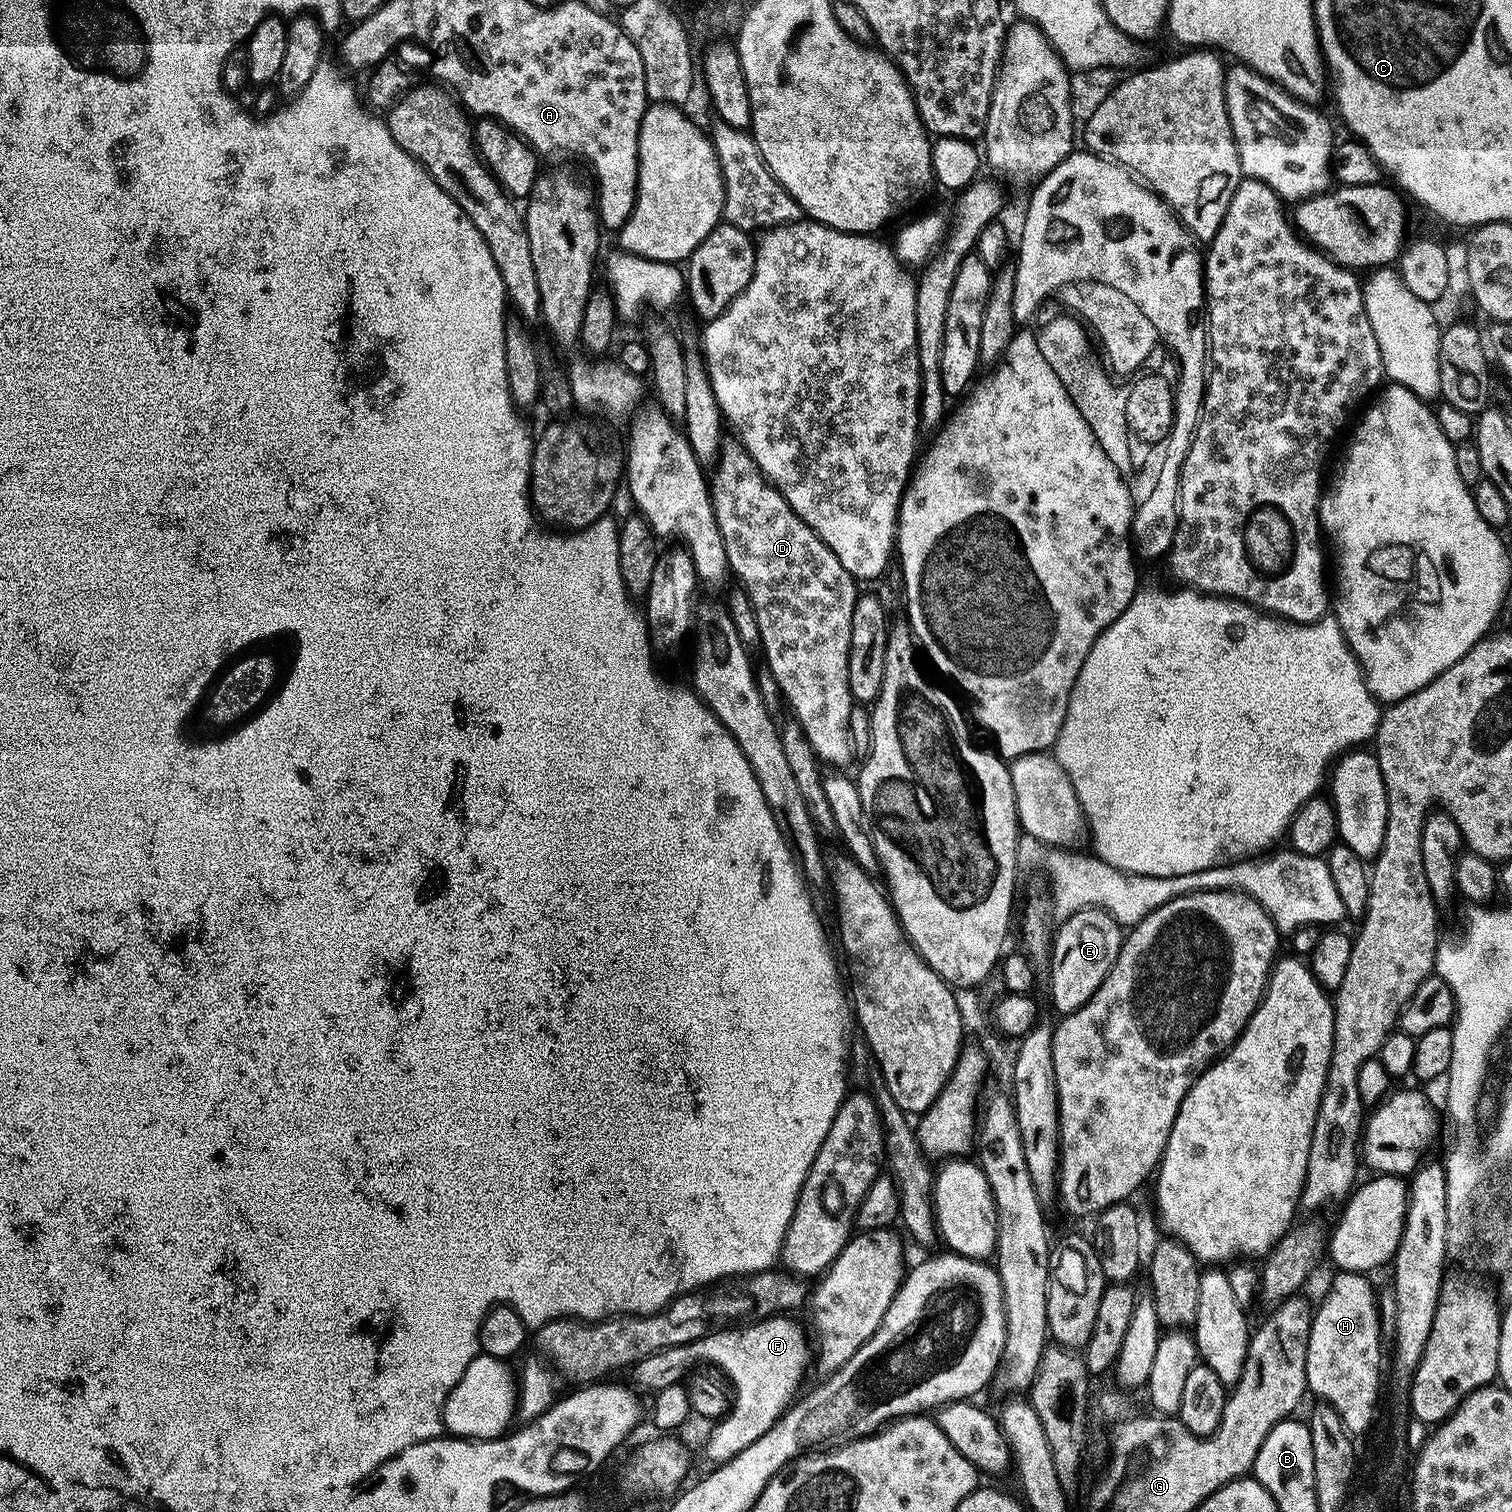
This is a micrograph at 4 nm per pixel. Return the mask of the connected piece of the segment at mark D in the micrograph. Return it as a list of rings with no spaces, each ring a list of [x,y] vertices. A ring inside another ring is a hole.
[[[728,440],[722,444],[719,460],[713,473],[715,473],[714,478],[711,477],[710,480],[712,509],[716,515],[718,530],[722,534],[722,542],[726,546],[726,558],[731,575],[740,579],[740,584],[744,587],[749,602],[752,603],[752,612],[756,615],[756,628],[760,631],[760,644],[764,647],[765,658],[768,659],[766,668],[777,680],[787,707],[789,709],[792,707],[791,715],[801,724],[801,728],[817,757],[825,765],[827,765],[826,763],[833,764],[836,767],[833,769],[844,770],[846,769],[844,767],[854,760],[851,730],[849,729],[854,701],[850,694],[850,682],[848,681],[848,655],[850,654],[850,621],[854,619],[854,602],[858,595],[857,581],[848,573],[846,566],[842,566],[842,562],[838,562],[834,550],[830,550],[830,546],[826,546],[826,542],[822,542],[822,538],[818,538],[818,534],[814,534],[814,530],[810,526],[806,526],[806,522],[802,522],[802,518],[798,518],[798,514],[794,514],[790,502],[786,502],[784,495],[773,484],[767,482],[765,476],[761,474],[760,467],[750,458],[739,441]]]

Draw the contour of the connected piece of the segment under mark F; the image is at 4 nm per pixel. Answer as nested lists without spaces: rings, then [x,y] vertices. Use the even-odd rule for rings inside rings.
[[[777,1314],[757,1319],[757,1324],[749,1328],[728,1326],[723,1330],[712,1330],[707,1336],[699,1336],[689,1344],[679,1344],[650,1354],[631,1369],[630,1374],[636,1379],[635,1387],[652,1388],[651,1391],[657,1394],[664,1387],[679,1381],[680,1372],[691,1373],[696,1368],[695,1364],[703,1360],[721,1368],[736,1391],[736,1400],[734,1396],[728,1412],[711,1425],[712,1433],[704,1444],[704,1452],[713,1460],[713,1465],[722,1465],[746,1450],[750,1442],[758,1442],[766,1430],[780,1421],[801,1391],[804,1371],[810,1368],[810,1344],[804,1341],[803,1330],[787,1318],[787,1315]]]

